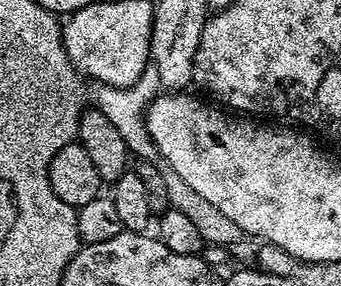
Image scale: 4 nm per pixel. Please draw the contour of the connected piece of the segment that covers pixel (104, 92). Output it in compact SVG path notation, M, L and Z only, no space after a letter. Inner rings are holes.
M150 65L139 75L138 81L130 87L120 88L101 84L96 91L96 109L113 122L122 139L126 141L129 152L141 162L156 164L159 175L163 179L163 185L166 188L169 208L178 210L187 216L199 231L205 244L236 245L241 240L244 241L246 237L244 231L240 230L238 225L230 220L230 217L226 217L224 213L219 212L210 201L206 200L206 197L199 196L190 185L187 185L186 181L182 180L182 177L179 177L178 173L175 173L174 169L170 168L169 163L160 157L149 131L146 130L145 116L147 107L162 91L161 79L158 77L156 67Z

